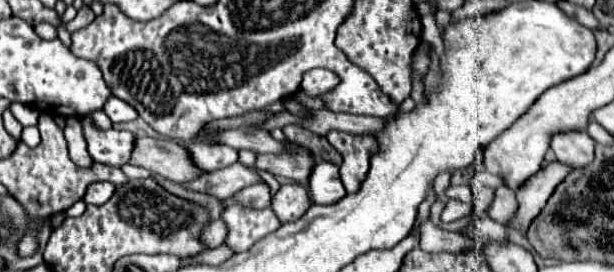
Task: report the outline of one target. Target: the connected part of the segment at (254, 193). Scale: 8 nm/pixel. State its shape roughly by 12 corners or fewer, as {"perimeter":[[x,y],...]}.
{"perimeter":[[264,181],[244,187],[228,205],[266,209],[272,203]]}

